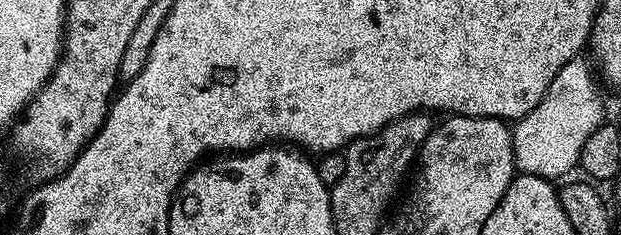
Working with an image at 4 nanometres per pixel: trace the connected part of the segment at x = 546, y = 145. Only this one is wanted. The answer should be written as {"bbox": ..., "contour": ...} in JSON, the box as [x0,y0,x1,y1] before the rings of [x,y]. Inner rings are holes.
{"bbox":[511,56,604,180],"contour":[[[580,56],[569,60],[569,64],[565,64],[565,68],[557,72],[557,76],[553,76],[553,84],[549,84],[545,96],[541,96],[541,104],[537,104],[533,112],[529,112],[524,118],[514,123],[511,139],[513,140],[515,168],[518,173],[541,176],[548,180],[563,177],[566,179],[568,177],[566,174],[578,167],[581,148],[585,148],[585,140],[589,140],[589,136],[593,136],[593,132],[597,132],[597,128],[604,125],[603,94],[599,91],[601,82],[592,63],[590,61],[587,63],[585,58]]]}

